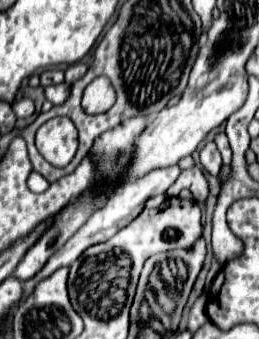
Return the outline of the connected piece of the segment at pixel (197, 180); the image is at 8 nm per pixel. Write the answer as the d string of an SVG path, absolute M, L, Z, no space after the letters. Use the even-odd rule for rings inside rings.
M197 166L191 168L191 170L183 170L183 172L179 174L179 178L175 180L175 184L167 190L167 196L177 196L179 190L183 190L183 188L191 190L191 192L193 192L193 198L195 198L199 204L203 204L203 202L207 200L209 184L207 184L205 174L203 174Z

